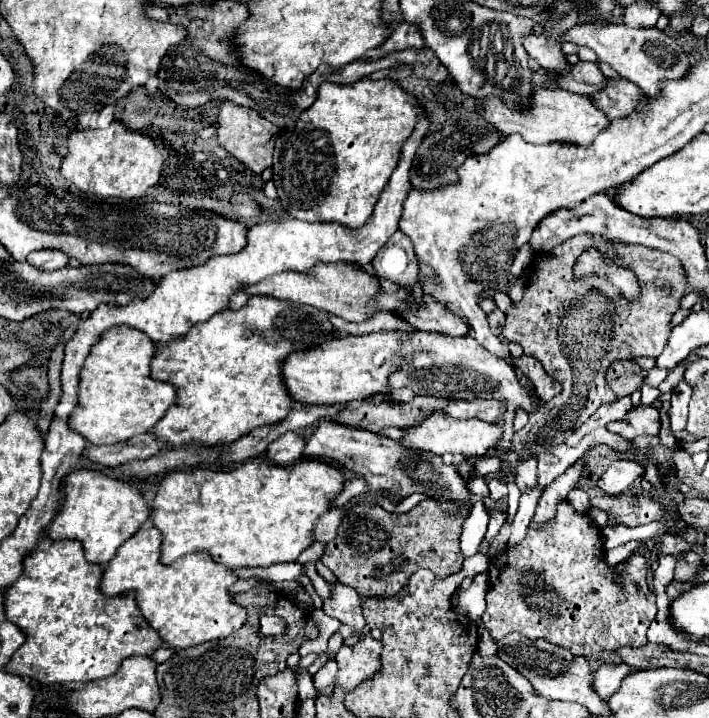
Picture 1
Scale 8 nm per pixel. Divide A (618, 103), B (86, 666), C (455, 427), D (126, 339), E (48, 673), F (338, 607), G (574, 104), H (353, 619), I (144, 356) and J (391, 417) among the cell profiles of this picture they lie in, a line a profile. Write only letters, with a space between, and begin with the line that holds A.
A
B E
C
D I
F H
G
J

